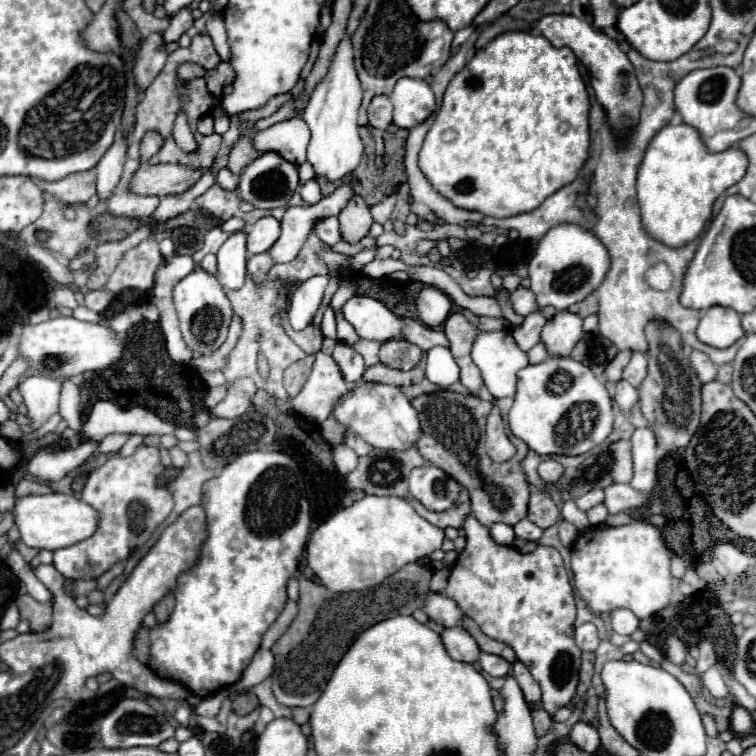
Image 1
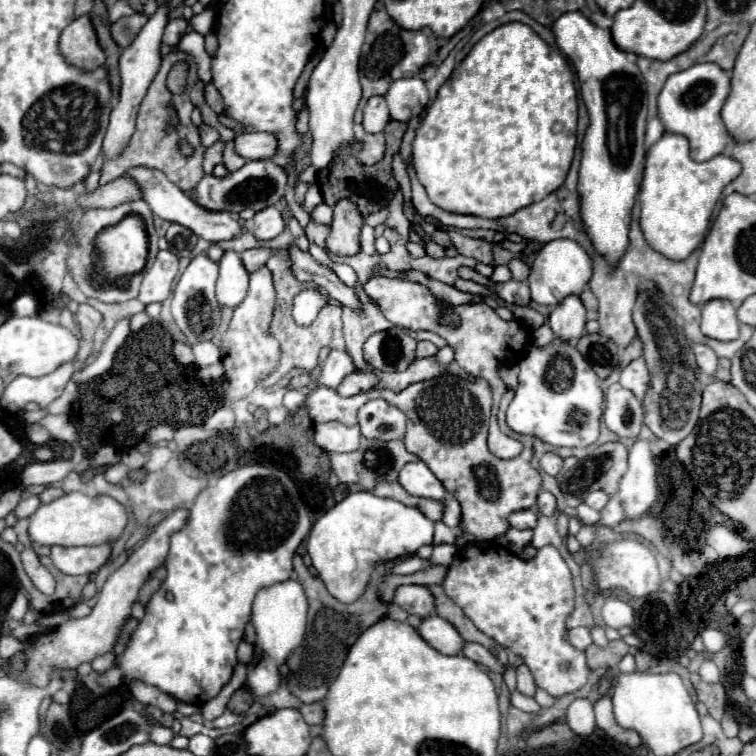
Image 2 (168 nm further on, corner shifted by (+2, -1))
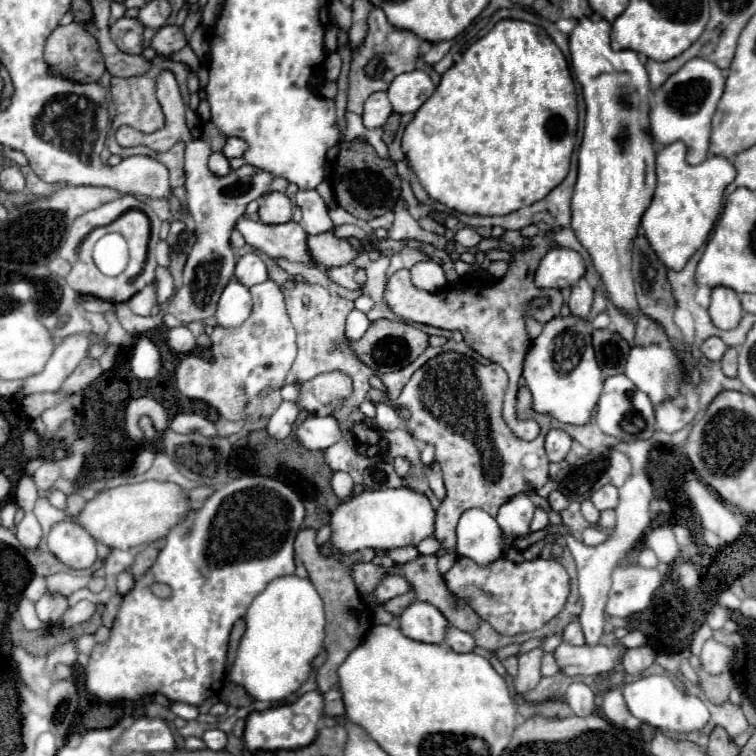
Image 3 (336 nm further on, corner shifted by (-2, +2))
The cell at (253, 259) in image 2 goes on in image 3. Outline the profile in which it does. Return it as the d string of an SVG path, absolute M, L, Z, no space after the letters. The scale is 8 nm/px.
M254 253L240 257L236 263L236 279L246 287L252 287L252 285L258 285L260 281L266 281L268 273L266 273L264 261Z

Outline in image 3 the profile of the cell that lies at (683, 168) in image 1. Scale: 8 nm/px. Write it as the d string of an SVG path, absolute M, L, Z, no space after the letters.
M676 141L666 145L656 155L656 191L650 207L642 215L642 229L658 259L668 267L680 271L686 261L706 243L720 211L724 189L734 181L736 169L726 157L710 155L700 165L686 163L686 145Z

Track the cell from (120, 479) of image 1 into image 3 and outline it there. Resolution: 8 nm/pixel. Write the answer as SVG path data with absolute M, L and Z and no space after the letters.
M60 521L50 529L48 549L72 569L88 569L96 561L96 541L74 521Z

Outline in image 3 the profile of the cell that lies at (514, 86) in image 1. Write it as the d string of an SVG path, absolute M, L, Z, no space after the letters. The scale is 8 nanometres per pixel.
M502 19L494 25L494 29L488 35L484 35L482 39L478 39L464 51L460 63L454 63L442 75L434 95L414 113L414 119L406 125L402 133L402 151L406 155L408 167L416 173L420 185L434 201L440 201L442 205L464 215L508 215L516 209L528 207L544 199L556 185L564 181L570 169L570 155L576 141L576 123L578 123L576 89L574 89L574 81L572 81L572 75L570 75L570 69L562 51L556 47L556 43L548 37L548 33L542 27L526 23L526 21L518 21L518 19Z

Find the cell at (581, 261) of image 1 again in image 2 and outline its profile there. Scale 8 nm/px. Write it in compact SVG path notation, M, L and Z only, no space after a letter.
M558 238L558 240L548 242L538 252L538 256L536 256L536 260L530 268L528 286L532 290L532 300L550 300L550 306L556 306L566 296L572 296L572 294L580 296L590 278L592 278L592 258L590 258L590 254L576 240Z

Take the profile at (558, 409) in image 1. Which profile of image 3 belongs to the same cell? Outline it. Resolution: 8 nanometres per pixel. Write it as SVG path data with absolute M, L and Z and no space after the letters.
M568 315L548 321L542 333L532 341L524 359L524 379L534 395L532 409L536 413L548 413L562 423L586 423L600 399L606 379L594 357L592 335L586 327L586 319Z

